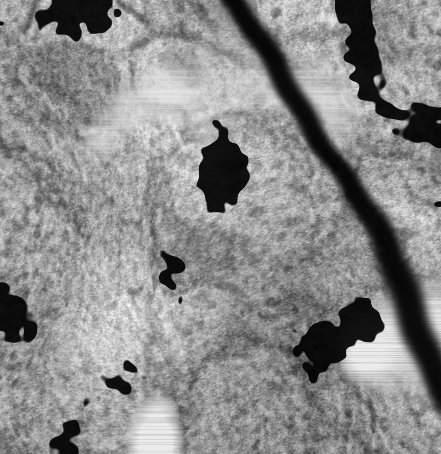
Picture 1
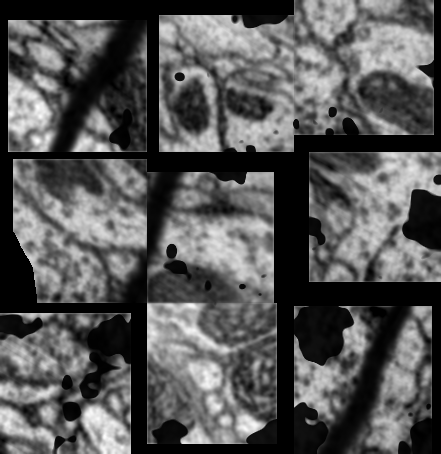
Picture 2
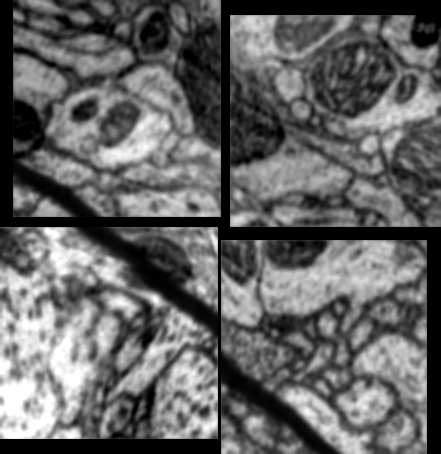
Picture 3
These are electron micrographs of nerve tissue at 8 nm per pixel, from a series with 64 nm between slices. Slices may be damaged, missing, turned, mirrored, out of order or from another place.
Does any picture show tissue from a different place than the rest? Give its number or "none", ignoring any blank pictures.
none

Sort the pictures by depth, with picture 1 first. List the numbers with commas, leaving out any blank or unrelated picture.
1, 2, 3

